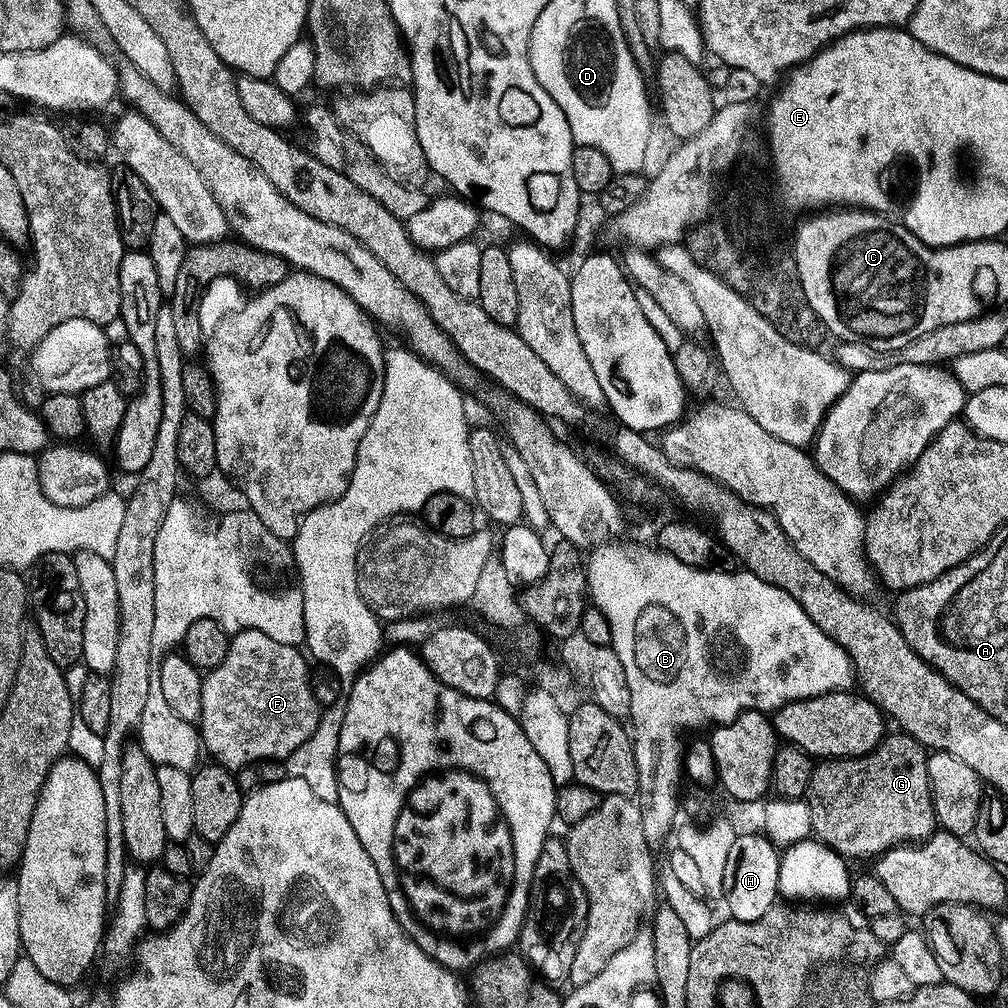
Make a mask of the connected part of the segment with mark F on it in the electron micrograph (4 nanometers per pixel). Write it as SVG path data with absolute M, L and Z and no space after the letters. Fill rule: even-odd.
M261 632L235 633L231 637L226 660L203 677L202 714L198 729L207 755L209 752L215 763L229 770L239 770L248 764L257 764L259 760L287 761L302 742L310 742L314 730L318 730L320 725L322 705L316 696L308 664L309 657L300 648L282 646L282 642L274 642L274 638Z

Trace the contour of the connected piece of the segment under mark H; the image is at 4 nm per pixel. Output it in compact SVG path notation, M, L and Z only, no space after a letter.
M757 834L757 836L737 835L734 846L730 850L730 859L726 861L726 886L724 887L723 903L728 904L731 919L738 922L758 922L758 918L766 918L770 910L781 899L779 890L779 870L782 852L777 848L767 836Z

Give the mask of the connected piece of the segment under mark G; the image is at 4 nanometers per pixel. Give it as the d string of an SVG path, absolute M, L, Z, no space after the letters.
M889 735L869 756L821 763L809 784L806 799L814 818L813 833L837 855L849 861L872 862L898 847L919 846L937 835L935 802L932 801L932 784L927 772L929 753L914 737L897 735Z

